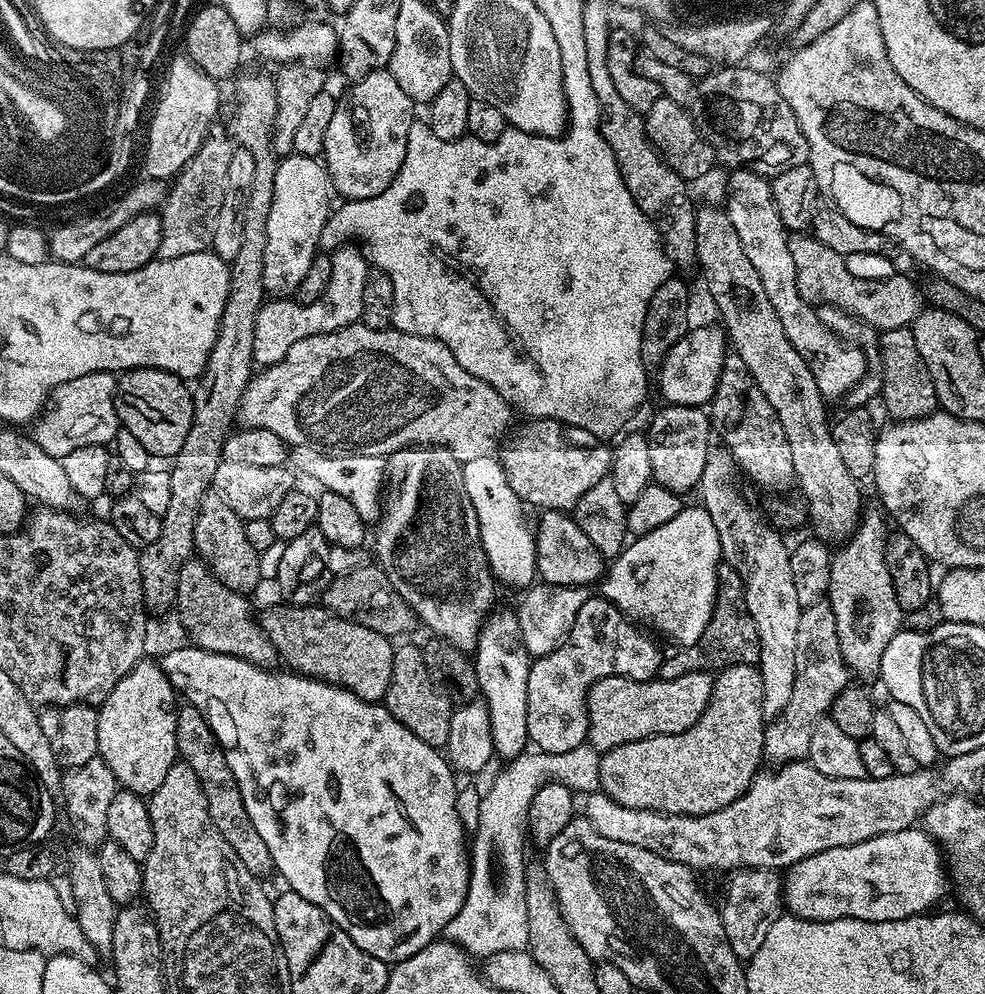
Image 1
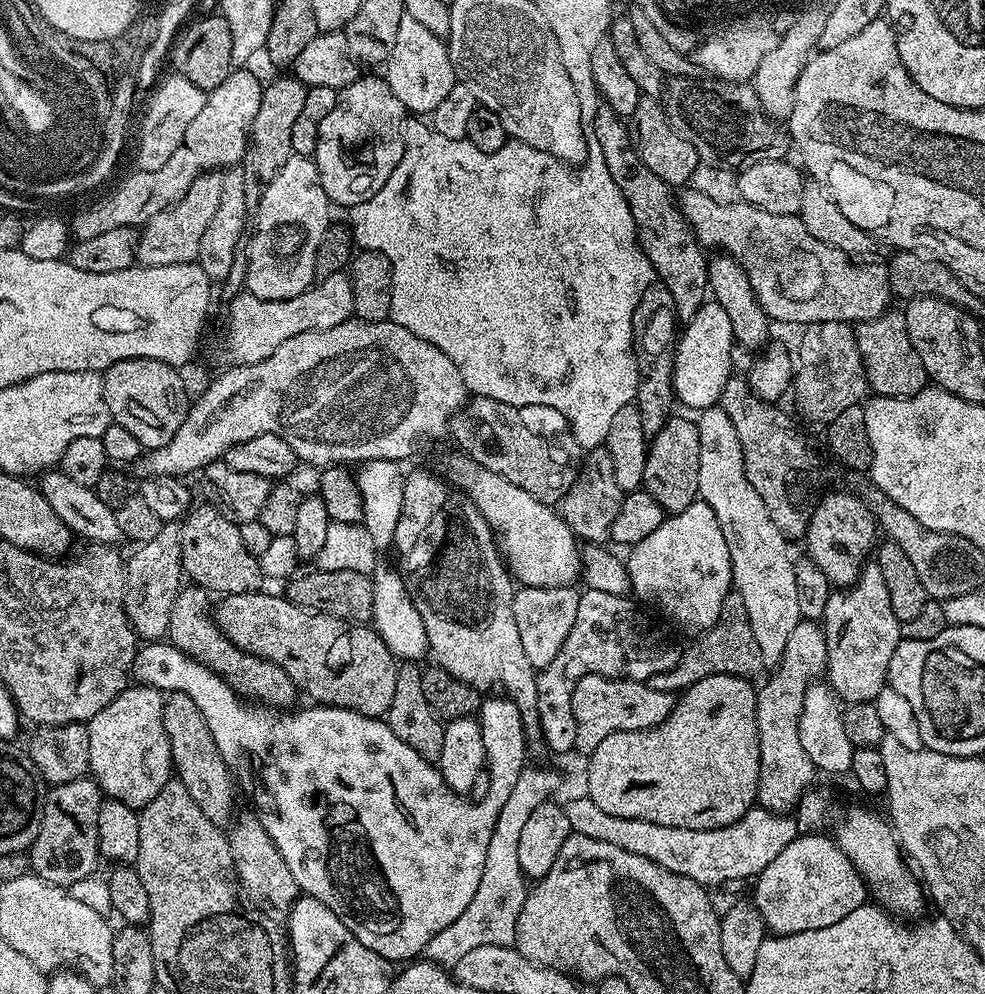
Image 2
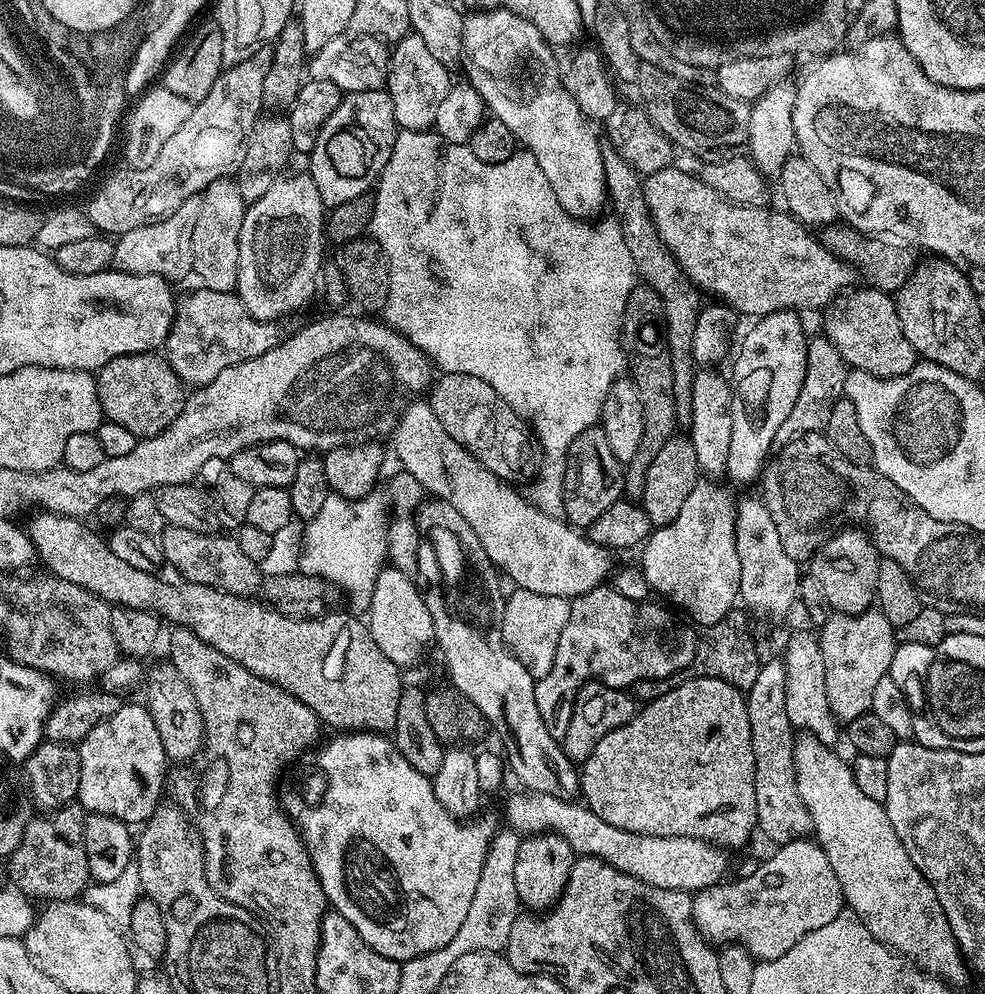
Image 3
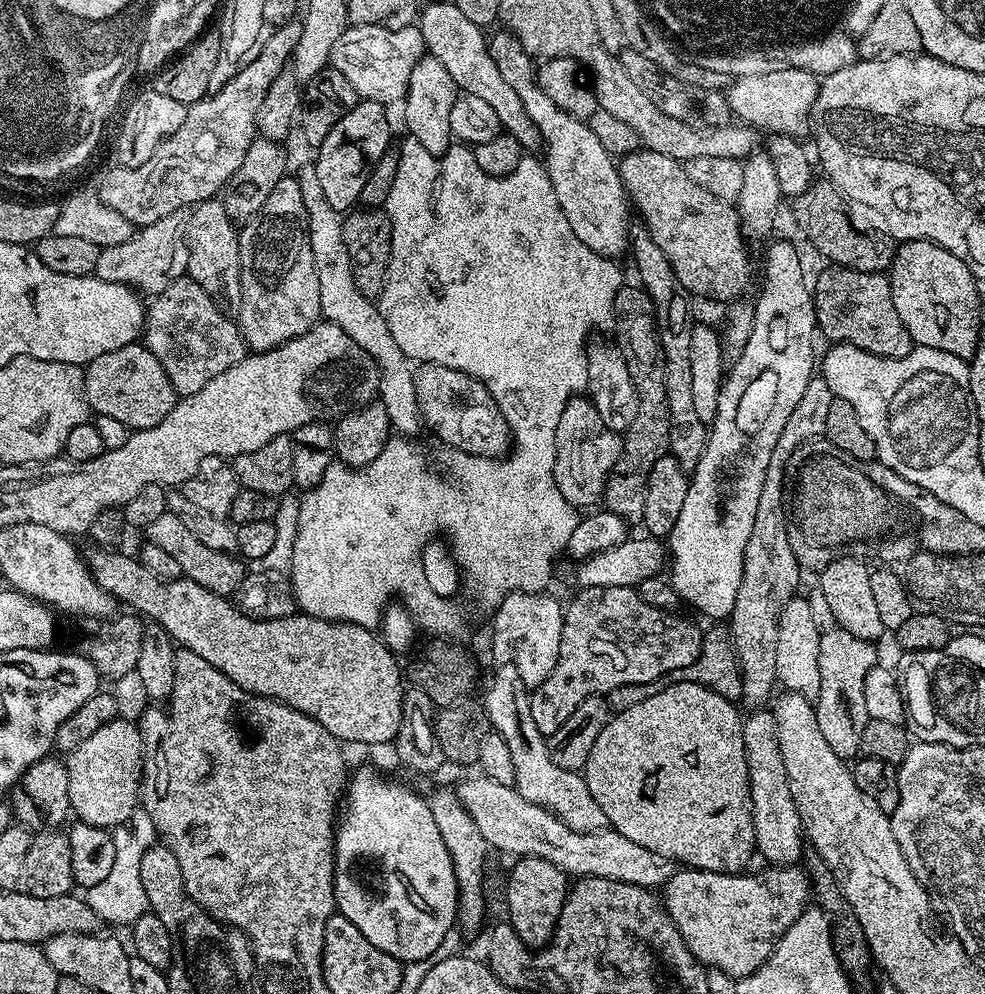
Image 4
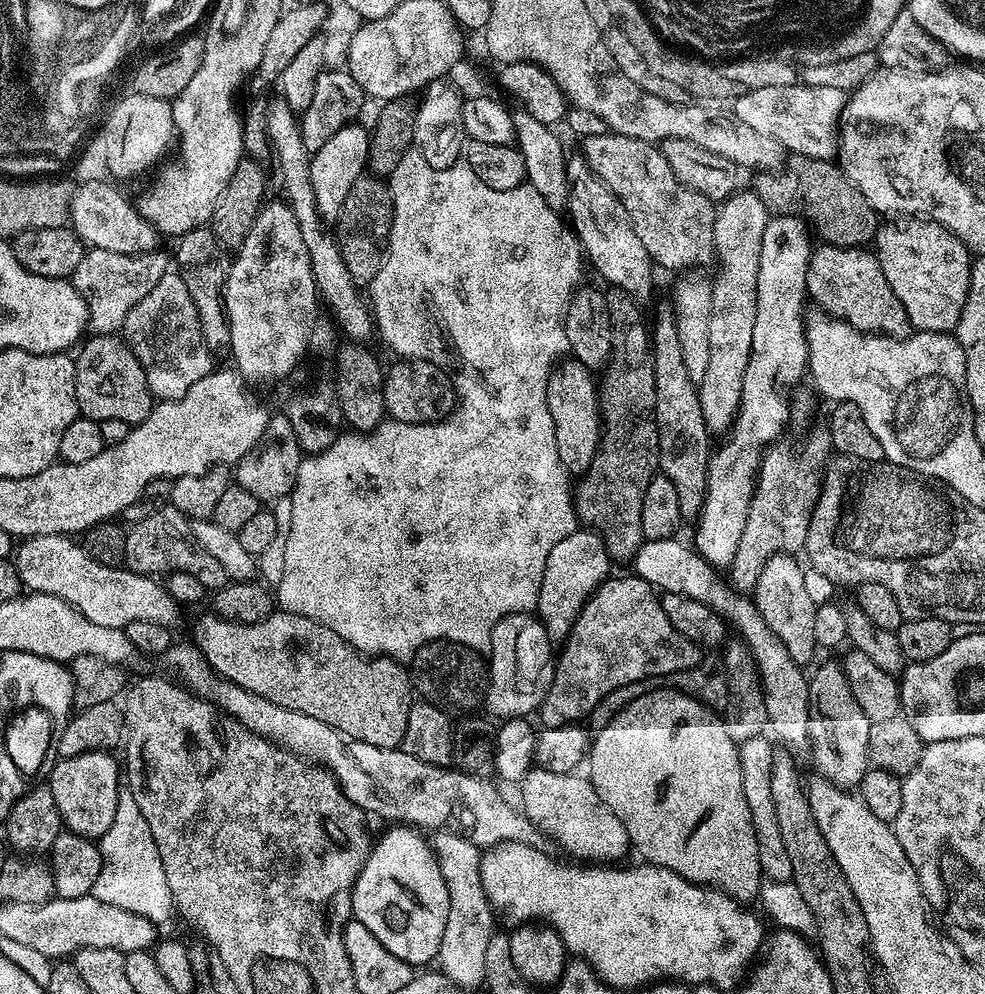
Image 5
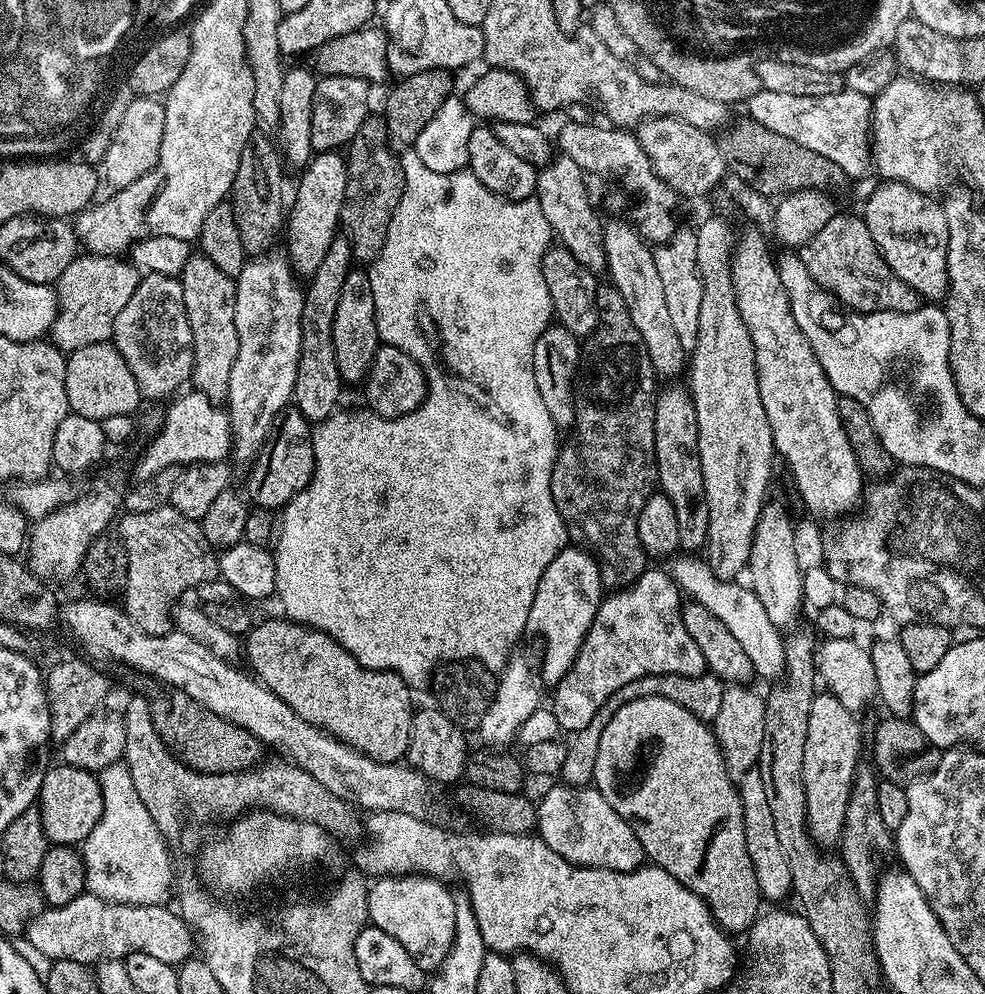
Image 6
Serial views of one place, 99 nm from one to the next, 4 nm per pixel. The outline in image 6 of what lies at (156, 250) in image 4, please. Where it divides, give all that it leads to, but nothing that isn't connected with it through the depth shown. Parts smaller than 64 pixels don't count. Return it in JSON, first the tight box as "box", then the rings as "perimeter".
{"box":[50,255,141,354],"perimeter":[[[77,255],[76,260],[62,270],[60,279],[54,285],[58,307],[50,333],[51,343],[65,354],[82,346],[109,343],[114,330],[114,318],[118,318],[122,306],[130,302],[141,275],[140,269],[124,258]]]}

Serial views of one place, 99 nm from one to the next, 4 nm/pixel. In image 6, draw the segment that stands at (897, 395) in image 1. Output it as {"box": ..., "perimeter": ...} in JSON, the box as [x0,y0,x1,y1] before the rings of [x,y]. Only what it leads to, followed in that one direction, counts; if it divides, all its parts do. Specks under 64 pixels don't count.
{"box":[807,214,918,312],"perimeter":[[[837,214],[807,245],[809,248],[824,248],[824,291],[836,297],[845,309],[859,312],[912,312],[918,307],[916,291],[892,273],[882,258],[870,230],[866,230],[859,215]]]}

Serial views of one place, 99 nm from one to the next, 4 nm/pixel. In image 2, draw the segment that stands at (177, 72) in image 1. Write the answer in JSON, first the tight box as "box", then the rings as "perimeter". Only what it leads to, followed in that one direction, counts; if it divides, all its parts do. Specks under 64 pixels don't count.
{"box":[135,74,205,172],"perimeter":[[[179,74],[165,75],[156,84],[153,95],[148,100],[148,109],[144,112],[144,117],[139,121],[143,127],[143,133],[138,137],[140,145],[136,148],[135,167],[142,172],[150,170],[162,170],[166,166],[167,160],[174,155],[174,150],[182,146],[182,138],[186,138],[186,130],[190,127],[190,122],[194,122],[194,117],[202,110],[205,93],[190,78]]]}

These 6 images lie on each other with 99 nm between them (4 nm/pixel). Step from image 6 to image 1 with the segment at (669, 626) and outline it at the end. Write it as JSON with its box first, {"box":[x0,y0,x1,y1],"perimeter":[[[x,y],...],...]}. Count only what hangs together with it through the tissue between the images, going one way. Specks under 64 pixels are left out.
{"box":[526,594,662,754],"perimeter":[[[599,594],[589,595],[574,618],[574,626],[553,652],[531,661],[526,682],[526,730],[533,749],[550,754],[566,754],[588,739],[588,691],[602,678],[624,676],[628,680],[651,680],[659,673],[662,655],[651,640],[633,621],[620,613],[609,600]]]}

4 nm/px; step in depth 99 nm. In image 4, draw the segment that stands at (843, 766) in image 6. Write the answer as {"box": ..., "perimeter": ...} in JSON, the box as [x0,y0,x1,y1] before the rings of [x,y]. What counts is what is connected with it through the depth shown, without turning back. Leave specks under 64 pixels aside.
{"box":[814,626,878,762],"perimeter":[[[839,626],[820,634],[818,694],[814,697],[814,707],[818,727],[822,729],[830,750],[834,750],[834,754],[838,754],[845,762],[851,761],[860,752],[862,730],[869,721],[864,687],[866,674],[878,664],[876,647],[873,641],[854,638],[854,634]]]}

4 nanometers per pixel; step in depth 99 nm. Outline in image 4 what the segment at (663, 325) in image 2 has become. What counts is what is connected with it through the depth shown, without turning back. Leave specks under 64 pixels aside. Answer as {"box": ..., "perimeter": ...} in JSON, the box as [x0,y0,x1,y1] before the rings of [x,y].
{"box":[602,283,670,526],"perimeter":[[[625,283],[618,294],[614,294],[612,314],[614,329],[616,328],[614,344],[620,349],[630,370],[630,378],[636,387],[638,410],[628,431],[623,433],[620,457],[614,470],[608,475],[602,504],[607,511],[618,514],[629,525],[636,526],[644,518],[646,482],[650,478],[650,469],[654,467],[654,462],[658,462],[658,458],[669,455],[670,410],[666,402],[664,351],[660,349],[660,333],[656,330],[654,302],[643,287],[633,284]]]}

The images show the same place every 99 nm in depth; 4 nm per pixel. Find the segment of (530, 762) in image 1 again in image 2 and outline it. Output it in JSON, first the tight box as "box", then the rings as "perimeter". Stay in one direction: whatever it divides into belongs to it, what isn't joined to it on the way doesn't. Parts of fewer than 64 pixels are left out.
{"box":[423,766,560,966],"perimeter":[[[526,766],[522,770],[522,774],[518,774],[518,783],[514,786],[514,791],[510,793],[510,798],[506,798],[506,806],[502,806],[502,812],[498,814],[498,822],[494,826],[494,834],[490,834],[490,848],[486,850],[486,866],[482,866],[482,882],[478,882],[478,891],[474,894],[474,899],[470,900],[470,906],[466,910],[462,910],[462,914],[450,926],[446,926],[446,930],[438,930],[438,934],[434,934],[434,938],[430,938],[428,945],[424,947],[423,955],[431,960],[433,964],[441,966],[454,966],[458,962],[458,958],[462,958],[462,954],[467,954],[468,951],[474,950],[478,946],[512,946],[516,943],[516,927],[518,926],[518,914],[522,914],[522,906],[526,902],[530,891],[529,881],[526,879],[522,866],[518,866],[518,838],[522,835],[522,825],[526,823],[526,818],[530,818],[530,813],[537,806],[542,806],[545,800],[553,795],[552,791],[555,790],[560,784],[560,776],[552,768],[532,768]]]}

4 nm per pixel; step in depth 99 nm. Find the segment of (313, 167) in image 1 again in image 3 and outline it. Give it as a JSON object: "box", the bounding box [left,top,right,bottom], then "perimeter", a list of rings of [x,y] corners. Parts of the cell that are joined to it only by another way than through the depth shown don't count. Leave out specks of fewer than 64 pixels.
{"box":[234,171,326,322],"perimeter":[[[307,171],[291,172],[278,177],[274,186],[262,194],[262,198],[247,205],[242,234],[238,234],[238,278],[234,291],[246,310],[250,310],[250,314],[259,320],[280,322],[283,316],[302,311],[318,296],[318,285],[326,263],[326,205],[322,202],[322,194],[318,194],[318,186],[314,186],[314,178]]]}

